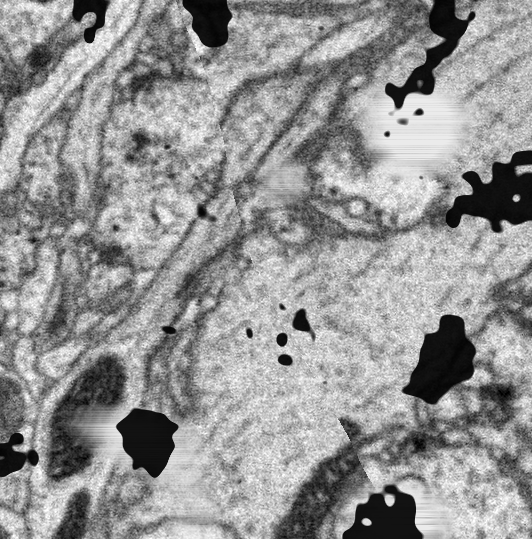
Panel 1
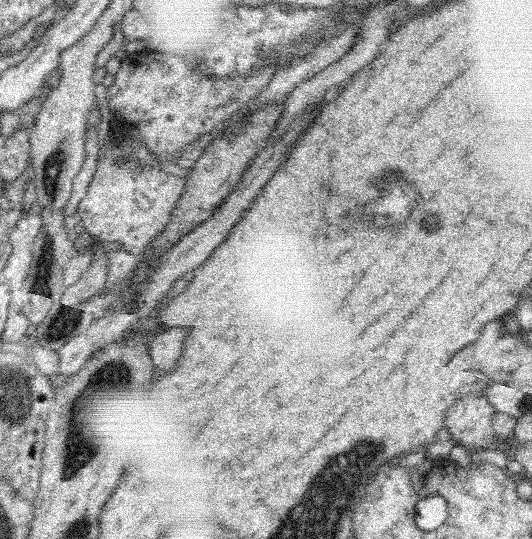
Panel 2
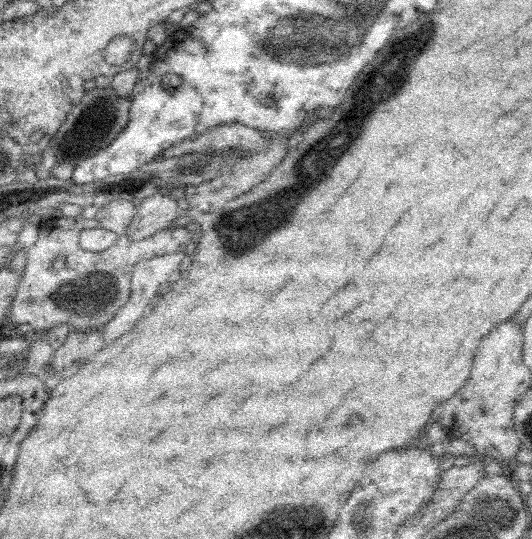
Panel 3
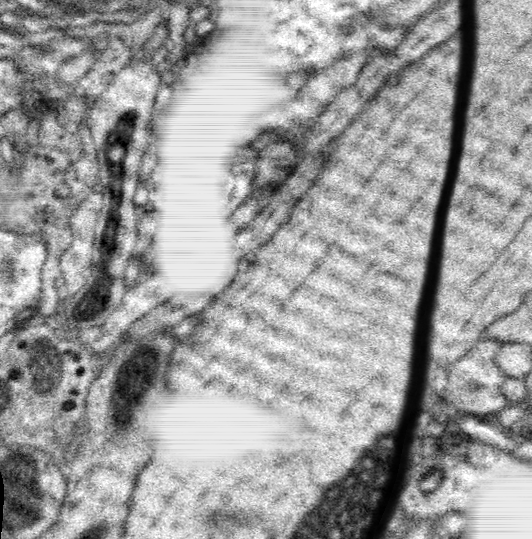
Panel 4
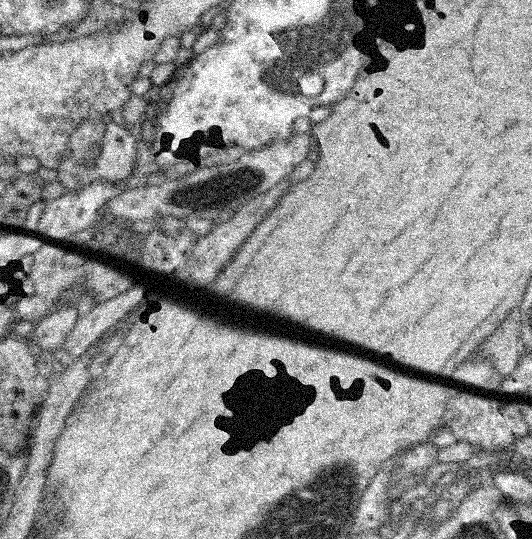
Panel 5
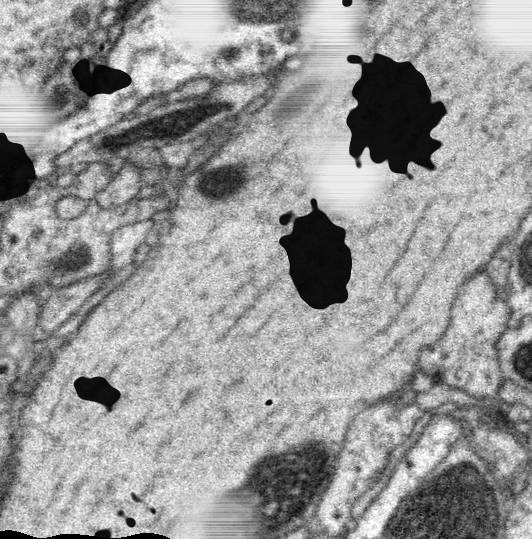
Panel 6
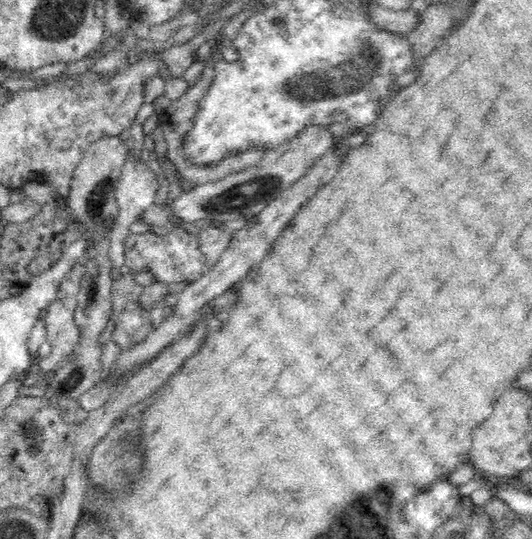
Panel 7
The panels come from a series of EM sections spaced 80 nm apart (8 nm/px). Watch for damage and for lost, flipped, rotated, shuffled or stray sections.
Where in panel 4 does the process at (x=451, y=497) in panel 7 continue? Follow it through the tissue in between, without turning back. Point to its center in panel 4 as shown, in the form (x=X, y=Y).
(x=474, y=474)

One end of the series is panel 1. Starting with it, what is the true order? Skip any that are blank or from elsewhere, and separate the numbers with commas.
1, 2, 4, 7, 5, 6, 3

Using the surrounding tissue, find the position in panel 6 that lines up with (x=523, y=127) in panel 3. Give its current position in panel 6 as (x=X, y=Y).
(x=490, y=66)

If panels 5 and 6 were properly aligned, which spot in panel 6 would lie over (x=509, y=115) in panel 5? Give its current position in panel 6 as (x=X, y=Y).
(x=486, y=59)

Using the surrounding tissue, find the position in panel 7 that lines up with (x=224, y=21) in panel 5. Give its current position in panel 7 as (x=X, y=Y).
(x=233, y=35)

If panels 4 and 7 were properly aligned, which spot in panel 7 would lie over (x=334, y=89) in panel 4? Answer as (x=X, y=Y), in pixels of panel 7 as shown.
(x=307, y=149)

